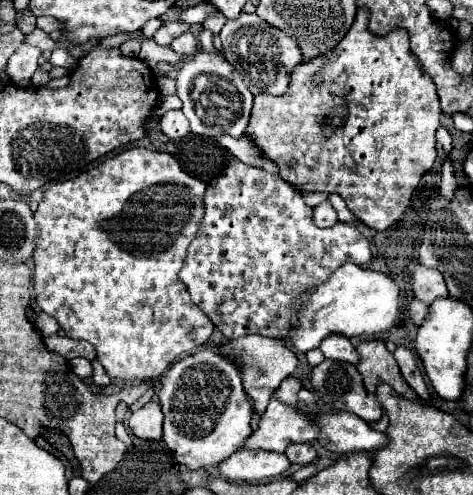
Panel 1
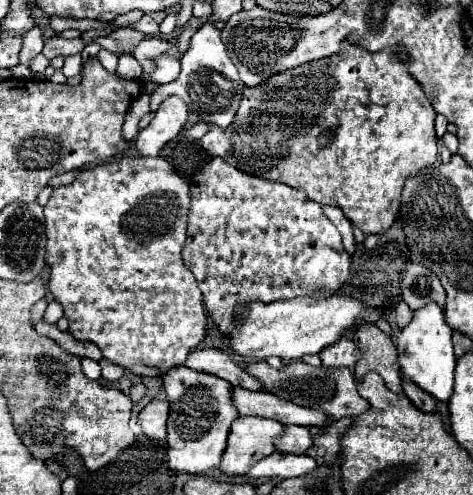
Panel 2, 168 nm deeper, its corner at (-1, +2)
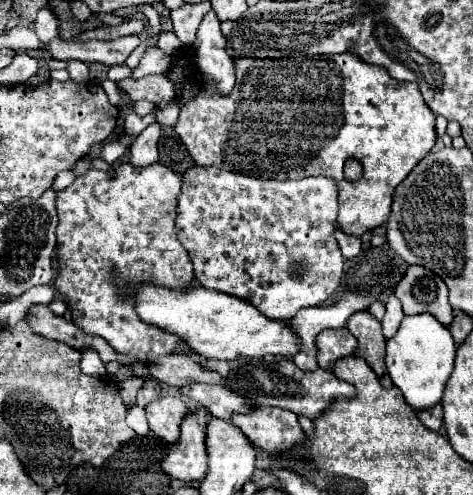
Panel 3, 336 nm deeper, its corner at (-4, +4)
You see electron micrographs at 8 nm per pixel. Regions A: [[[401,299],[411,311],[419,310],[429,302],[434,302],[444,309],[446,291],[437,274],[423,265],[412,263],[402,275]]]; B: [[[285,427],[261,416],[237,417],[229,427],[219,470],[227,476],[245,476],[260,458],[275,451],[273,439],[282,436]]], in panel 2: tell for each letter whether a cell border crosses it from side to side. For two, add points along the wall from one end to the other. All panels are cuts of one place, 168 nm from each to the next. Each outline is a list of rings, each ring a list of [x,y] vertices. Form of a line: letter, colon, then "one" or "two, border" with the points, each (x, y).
A: one
B: one

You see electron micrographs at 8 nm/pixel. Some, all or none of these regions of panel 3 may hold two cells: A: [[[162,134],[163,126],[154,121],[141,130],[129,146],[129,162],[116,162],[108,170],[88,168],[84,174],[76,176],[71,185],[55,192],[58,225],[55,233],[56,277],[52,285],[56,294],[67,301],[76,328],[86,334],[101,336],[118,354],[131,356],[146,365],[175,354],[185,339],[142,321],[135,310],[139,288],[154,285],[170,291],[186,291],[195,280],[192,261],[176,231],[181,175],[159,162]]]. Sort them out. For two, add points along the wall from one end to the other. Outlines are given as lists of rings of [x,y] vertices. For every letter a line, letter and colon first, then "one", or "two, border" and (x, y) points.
A: two, border (158, 161), (146, 166), (135, 166), (129, 162)

